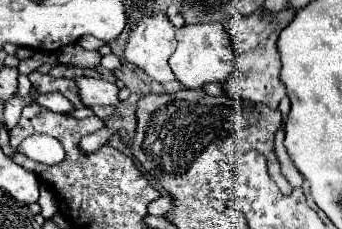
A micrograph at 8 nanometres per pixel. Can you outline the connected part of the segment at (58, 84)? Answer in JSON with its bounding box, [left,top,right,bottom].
[29,72,81,108]

